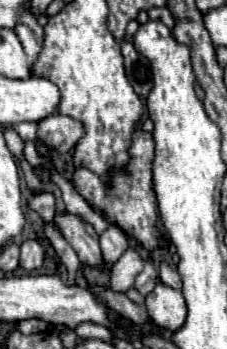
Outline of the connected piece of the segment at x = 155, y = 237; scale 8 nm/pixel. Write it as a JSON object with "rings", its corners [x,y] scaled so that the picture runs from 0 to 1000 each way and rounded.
{"rings":[[[604,370],[577,398],[568,421],[568,467],[542,484],[507,484],[471,501],[471,513],[445,513],[436,501],[401,496],[392,484],[330,484],[313,524],[330,547],[427,605],[454,610],[454,622],[515,645],[533,662],[604,685],[656,725],[674,725],[692,708],[736,702],[736,685],[692,650],[692,570],[674,547],[674,513],[665,513],[665,473],[674,473],[674,393],[665,381],[639,381]]]}

